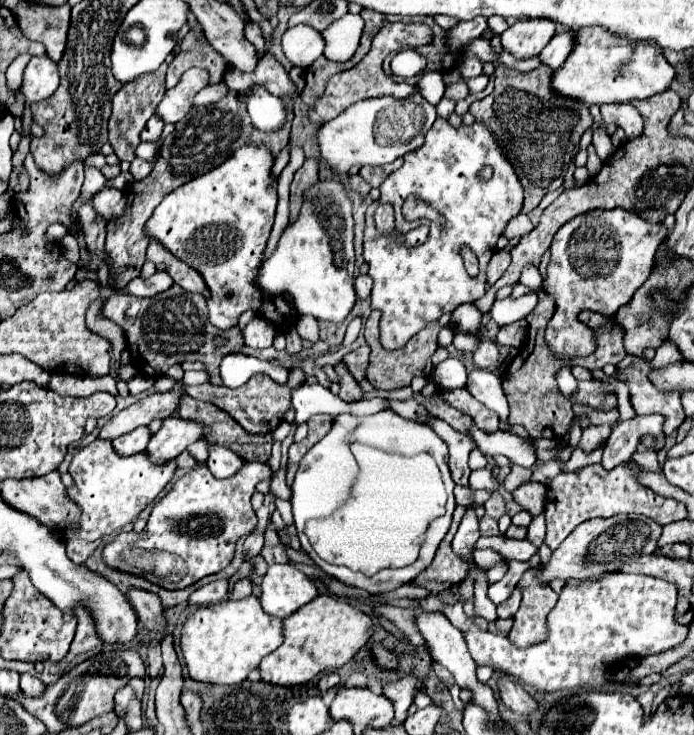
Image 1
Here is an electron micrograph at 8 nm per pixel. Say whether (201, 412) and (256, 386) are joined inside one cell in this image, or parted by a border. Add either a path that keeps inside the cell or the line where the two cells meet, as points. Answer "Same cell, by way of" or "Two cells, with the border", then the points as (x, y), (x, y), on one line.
Two cells, with the border (184, 394), (190, 395), (193, 399), (197, 399), (197, 401), (216, 405), (237, 421), (247, 433), (271, 434)

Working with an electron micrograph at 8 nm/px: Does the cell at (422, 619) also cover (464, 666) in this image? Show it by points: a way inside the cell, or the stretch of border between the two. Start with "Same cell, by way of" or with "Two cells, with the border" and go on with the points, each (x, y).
Same cell, by way of (440, 646)

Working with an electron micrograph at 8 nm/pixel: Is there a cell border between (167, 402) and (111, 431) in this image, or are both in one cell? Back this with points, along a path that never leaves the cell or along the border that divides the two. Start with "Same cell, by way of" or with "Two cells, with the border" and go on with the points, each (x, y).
Same cell, by way of (140, 413)

